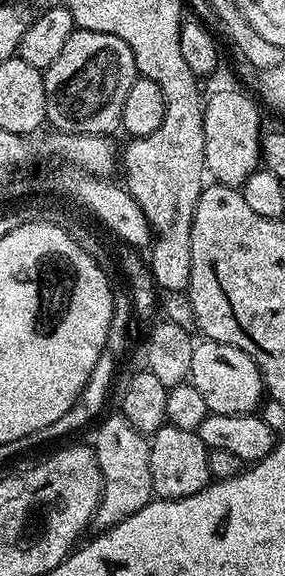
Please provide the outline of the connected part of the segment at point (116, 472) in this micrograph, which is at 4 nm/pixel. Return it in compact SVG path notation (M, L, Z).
M114 412L98 428L95 453L101 476L105 479L105 487L101 490L101 502L97 505L95 515L98 527L108 528L127 520L127 516L139 512L139 508L146 506L154 497L149 444L150 439L140 434L120 412Z

